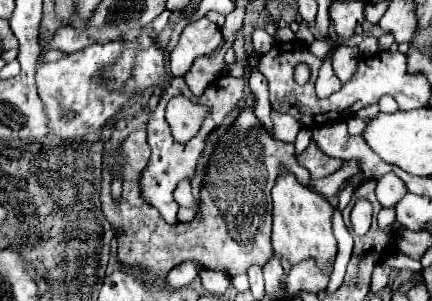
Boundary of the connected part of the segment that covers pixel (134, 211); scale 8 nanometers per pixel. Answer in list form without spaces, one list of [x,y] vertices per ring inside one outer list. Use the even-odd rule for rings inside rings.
[[[248,97],[248,107],[238,115],[236,123],[228,129],[228,133],[220,139],[220,145],[216,149],[216,153],[210,157],[210,167],[206,171],[204,177],[204,187],[200,193],[200,215],[192,221],[192,223],[178,223],[178,225],[170,225],[160,217],[158,210],[150,207],[140,193],[140,175],[144,171],[144,167],[150,161],[150,145],[146,143],[146,129],[136,129],[130,131],[130,135],[120,143],[118,151],[122,153],[122,169],[120,169],[120,177],[122,177],[122,197],[116,203],[110,195],[110,183],[112,183],[112,173],[108,171],[106,165],[102,165],[102,193],[100,193],[100,201],[102,201],[102,213],[108,219],[108,223],[112,225],[114,231],[120,231],[116,235],[118,239],[118,261],[128,265],[134,273],[150,273],[156,277],[164,277],[172,267],[184,263],[184,261],[198,261],[202,267],[212,269],[212,271],[222,271],[228,277],[236,277],[246,273],[246,269],[254,263],[264,265],[270,257],[272,257],[272,247],[270,247],[270,229],[272,229],[272,197],[270,191],[278,179],[278,175],[282,173],[282,169],[286,169],[288,173],[292,173],[302,185],[312,187],[316,193],[324,195],[324,197],[336,197],[340,187],[348,181],[349,177],[360,172],[360,168],[356,161],[345,161],[344,165],[330,175],[324,177],[320,181],[310,179],[310,171],[302,165],[298,165],[296,155],[294,155],[294,145],[292,143],[282,143],[276,141],[272,135],[268,135],[266,131],[262,131],[262,125],[258,123],[258,119],[254,117],[254,111],[250,111],[250,103],[252,99]]]

